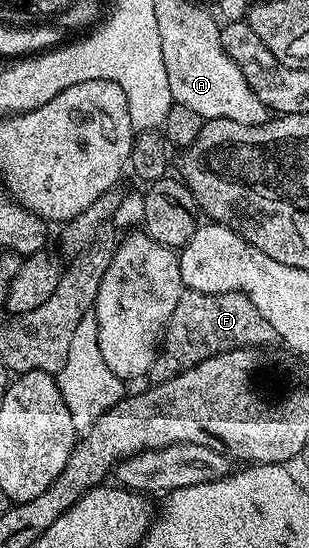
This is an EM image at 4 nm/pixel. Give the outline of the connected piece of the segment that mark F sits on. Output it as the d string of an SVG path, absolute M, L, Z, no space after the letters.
M184 290L180 294L180 302L176 302L176 310L172 310L166 335L148 376L154 382L171 380L173 376L179 376L184 370L218 352L227 352L233 348L261 349L277 340L276 330L272 330L268 318L264 318L264 314L260 314L260 310L252 306L252 302L243 292L204 294Z

